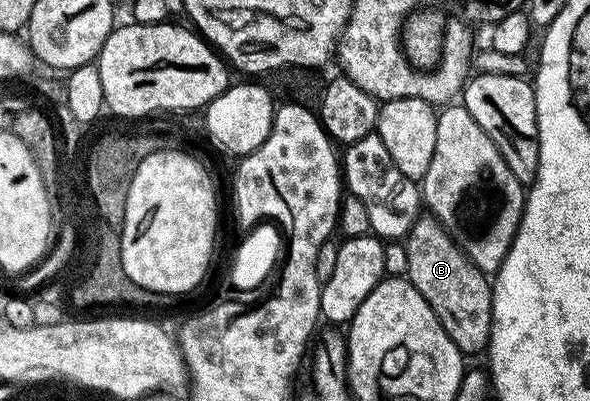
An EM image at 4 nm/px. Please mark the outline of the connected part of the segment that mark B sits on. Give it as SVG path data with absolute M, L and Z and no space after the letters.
M429 215L419 216L404 238L407 251L405 276L424 295L428 307L440 319L440 327L456 343L462 354L478 353L490 343L492 327L492 281L487 274L475 267L465 251L446 234L446 228Z

